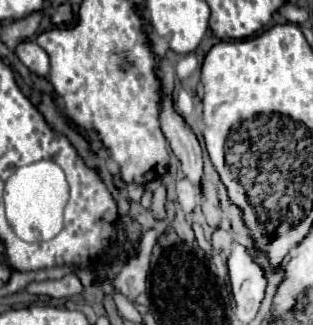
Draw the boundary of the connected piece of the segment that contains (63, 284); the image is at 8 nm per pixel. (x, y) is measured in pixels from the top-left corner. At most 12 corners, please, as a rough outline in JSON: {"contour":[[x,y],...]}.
{"contour":[[76,274],[60,280],[30,282],[30,294],[70,298],[84,292]]}

